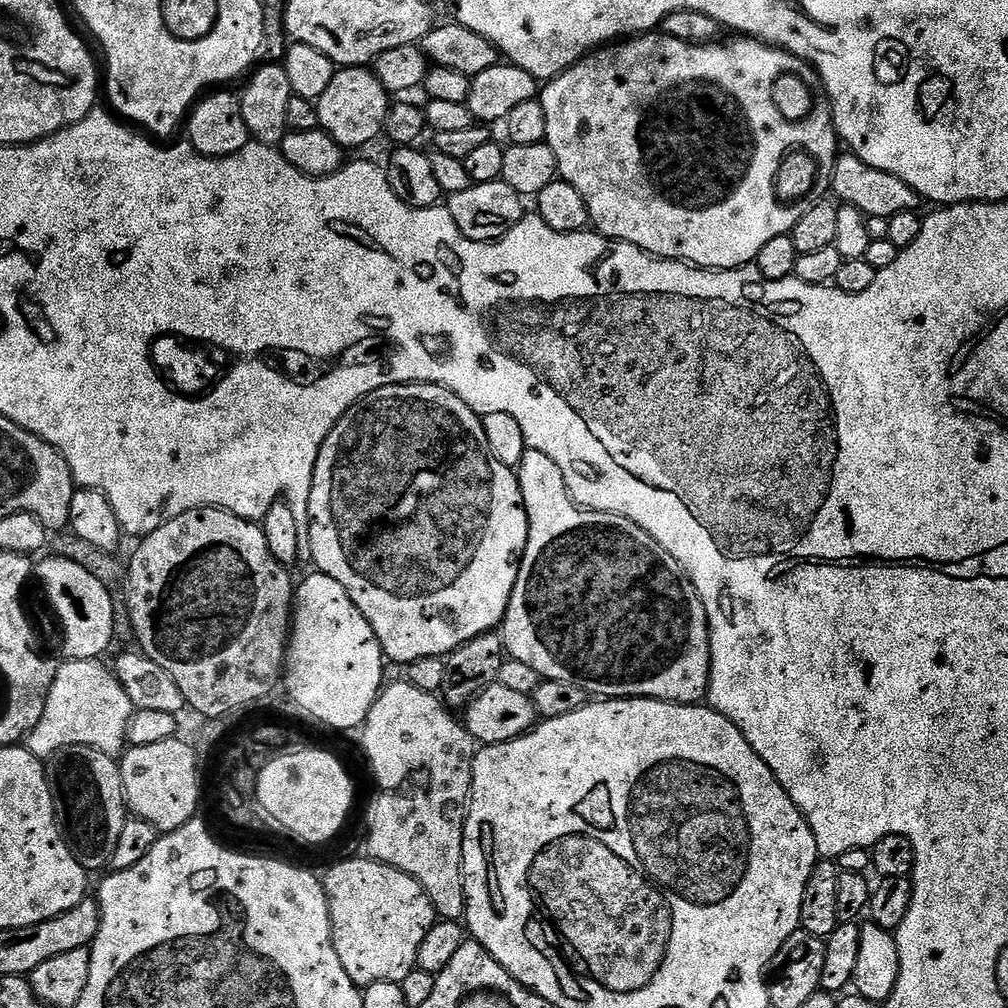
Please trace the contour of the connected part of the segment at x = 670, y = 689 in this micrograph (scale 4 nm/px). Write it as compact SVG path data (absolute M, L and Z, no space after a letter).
M527 447L518 469L518 479L524 509L528 515L528 541L524 547L524 557L520 559L518 578L514 582L514 590L510 598L510 606L504 615L502 639L504 651L518 662L526 662L526 666L534 666L541 678L558 682L574 682L585 688L596 698L643 698L645 700L666 700L669 704L700 704L708 695L708 683L712 673L712 651L710 650L710 630L706 618L706 606L702 606L702 598L682 566L646 530L637 526L631 518L622 518L613 512L592 512L581 508L568 493L566 482L562 478L562 470L542 450Z

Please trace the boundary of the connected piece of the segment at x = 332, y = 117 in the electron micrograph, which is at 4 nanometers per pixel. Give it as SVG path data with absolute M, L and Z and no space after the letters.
M371 67L340 68L334 74L326 94L315 101L320 119L320 128L334 138L334 142L345 150L360 148L368 144L377 135L383 133L386 114L390 107L390 93L378 82Z

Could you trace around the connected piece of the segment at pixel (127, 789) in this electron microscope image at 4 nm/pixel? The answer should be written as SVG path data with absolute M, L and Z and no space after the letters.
M181 738L154 742L154 746L129 747L119 761L124 787L124 802L127 811L135 819L150 822L157 833L163 834L178 830L186 822L190 822L197 815L196 807L200 804L200 768L196 765L198 753L191 743Z

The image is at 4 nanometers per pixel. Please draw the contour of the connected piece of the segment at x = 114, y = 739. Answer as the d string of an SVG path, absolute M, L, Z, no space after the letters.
M103 659L63 661L56 670L56 677L50 686L50 694L46 698L46 710L42 710L42 718L38 718L38 726L28 733L26 747L29 752L41 758L53 756L66 746L90 746L102 754L113 758L119 757L128 744L128 727L134 711L130 702L130 694L122 690L115 671L104 665Z

